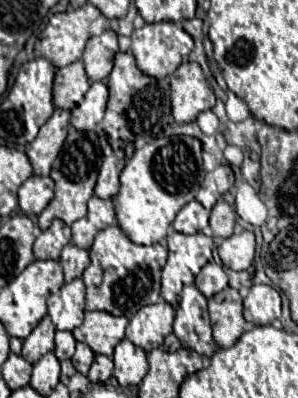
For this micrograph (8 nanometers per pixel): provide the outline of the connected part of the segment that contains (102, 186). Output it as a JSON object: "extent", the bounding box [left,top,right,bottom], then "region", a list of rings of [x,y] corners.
{"extent":[95,150,125,200],"region":[[[115,150],[111,156],[107,156],[103,160],[101,170],[99,170],[95,196],[113,200],[117,196],[117,192],[119,192],[119,176],[121,176],[123,168],[125,168],[125,154],[123,154],[123,150]]]}

